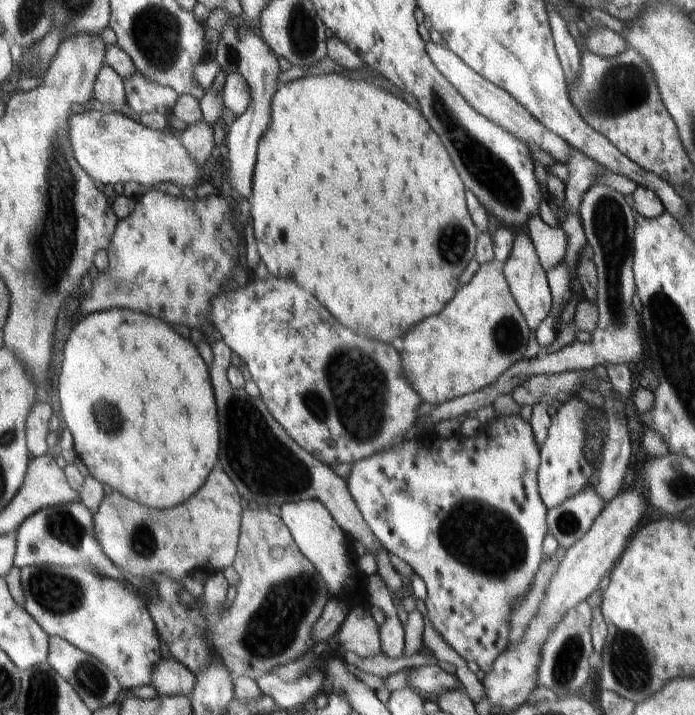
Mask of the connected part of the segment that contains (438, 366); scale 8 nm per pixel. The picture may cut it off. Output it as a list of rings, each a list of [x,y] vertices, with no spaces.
[[[483,264],[467,284],[457,288],[452,300],[440,314],[430,316],[418,326],[410,328],[410,332],[404,336],[404,344],[398,345],[402,370],[408,382],[423,402],[436,406],[490,386],[507,368],[524,358],[529,339],[530,328],[510,292],[502,270],[497,270],[494,264]]]

